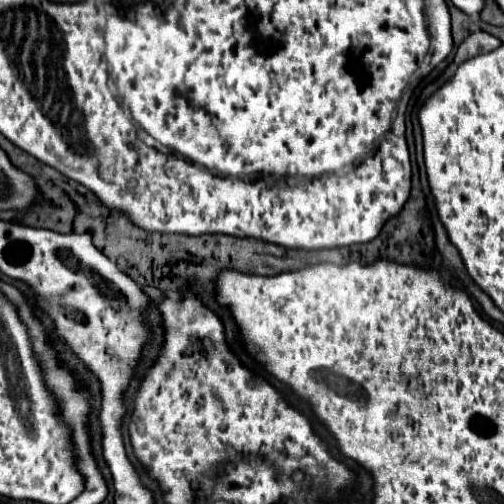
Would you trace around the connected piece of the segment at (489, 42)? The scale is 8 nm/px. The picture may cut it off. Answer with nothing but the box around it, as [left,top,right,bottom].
[448,32,502,70]

